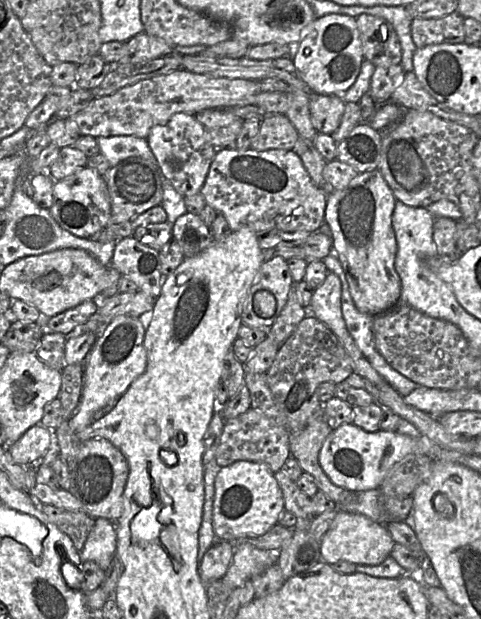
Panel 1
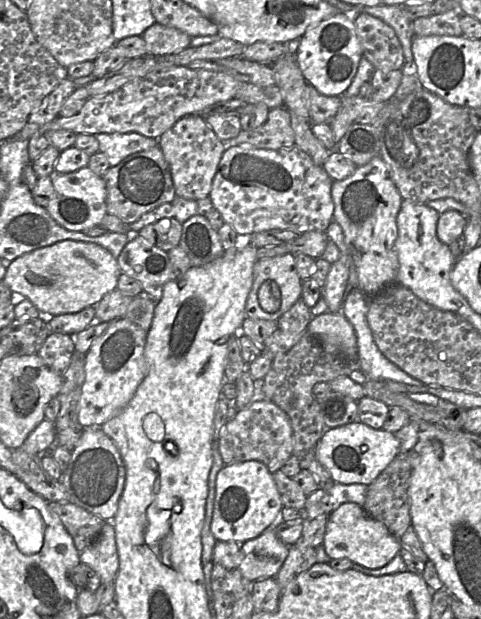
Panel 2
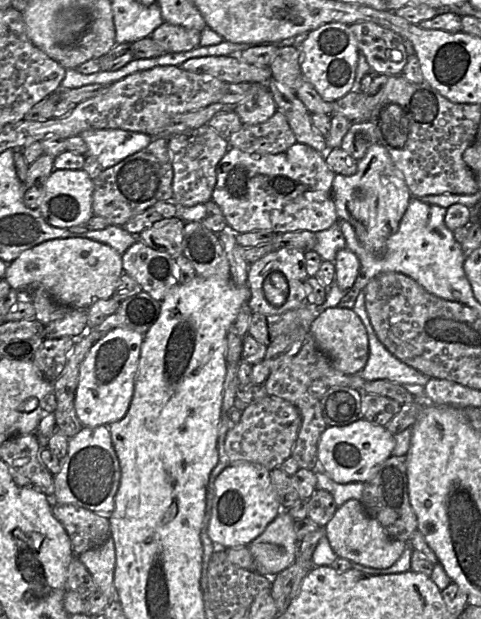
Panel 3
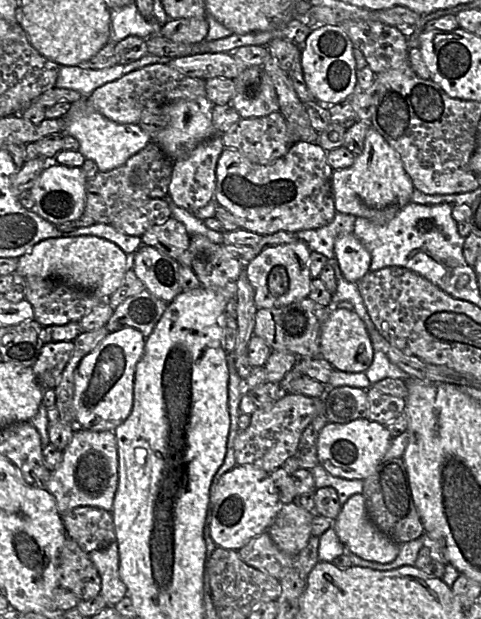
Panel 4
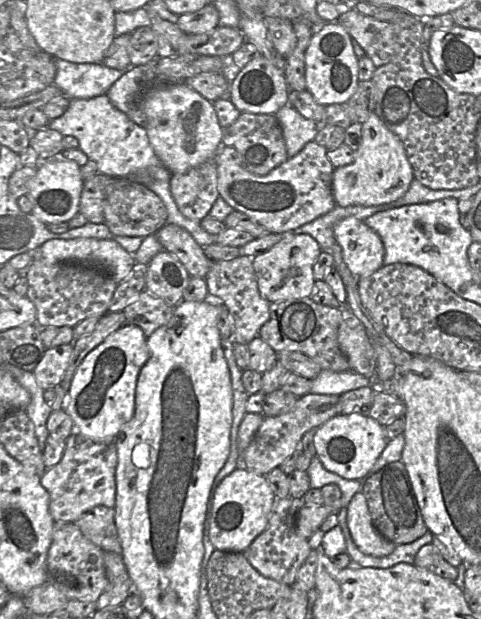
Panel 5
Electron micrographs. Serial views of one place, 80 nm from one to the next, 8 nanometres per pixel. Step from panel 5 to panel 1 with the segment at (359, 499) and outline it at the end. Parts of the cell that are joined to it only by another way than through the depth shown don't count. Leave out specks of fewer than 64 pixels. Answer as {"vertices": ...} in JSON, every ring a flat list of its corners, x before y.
{"vertices":[[338,510,329,530,320,541,321,559,327,564,347,561,362,565,379,565,390,556,395,541,384,524,363,514]]}

